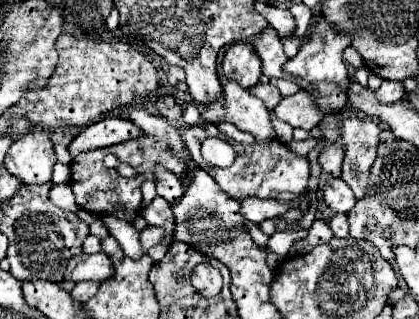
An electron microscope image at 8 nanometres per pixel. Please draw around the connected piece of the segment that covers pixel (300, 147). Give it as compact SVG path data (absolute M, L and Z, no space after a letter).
M307 137L307 139L303 139L303 141L291 139L291 141L287 143L287 147L291 147L291 151L297 153L297 155L301 155L301 157L307 157L307 153L309 153L315 145L317 145L317 139L315 139L315 137Z

